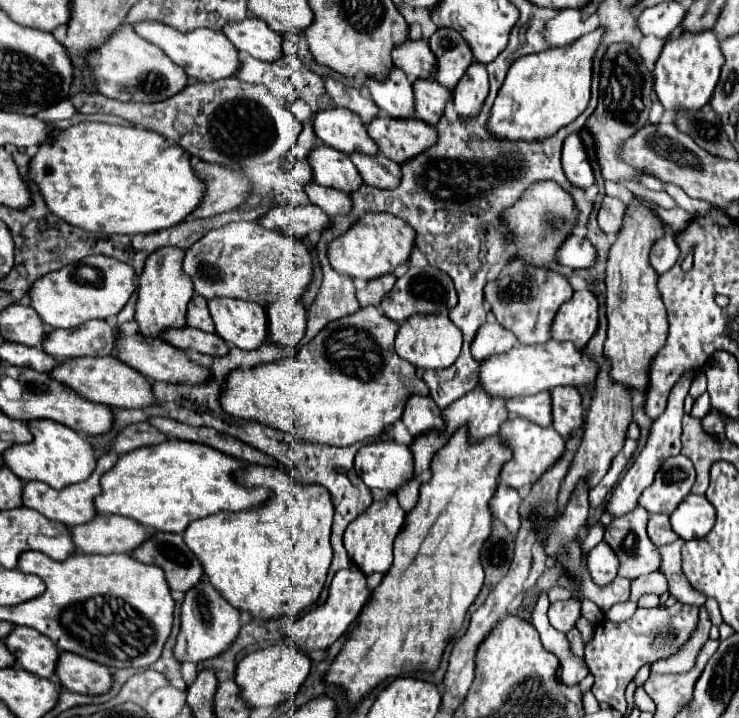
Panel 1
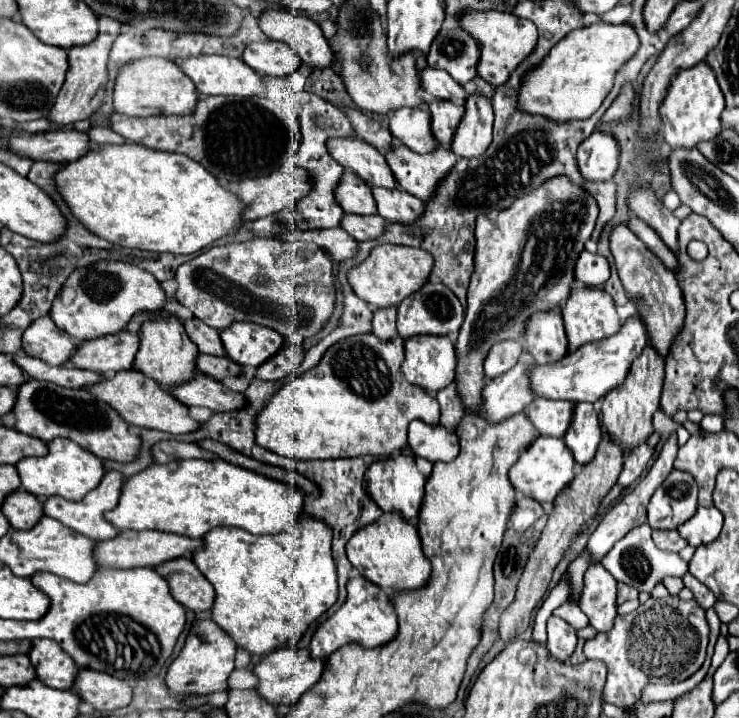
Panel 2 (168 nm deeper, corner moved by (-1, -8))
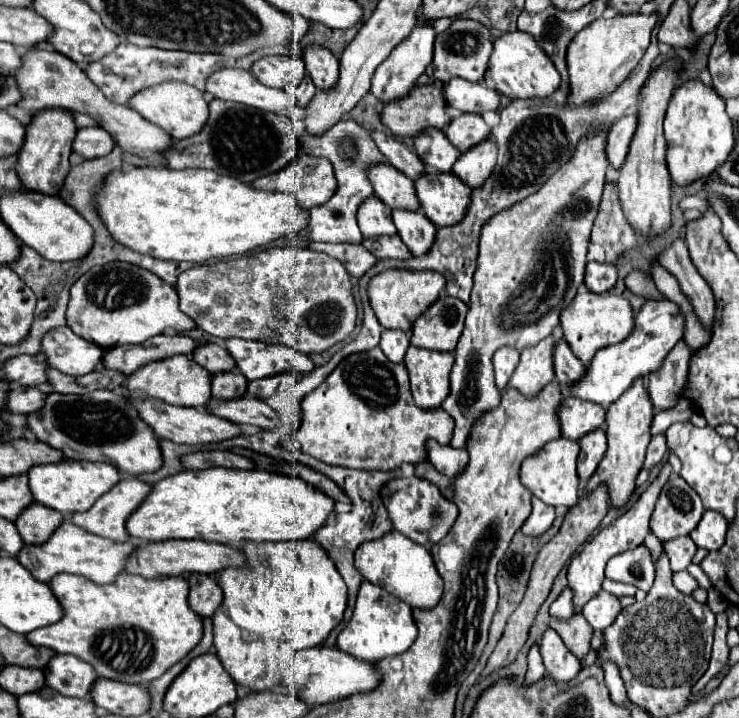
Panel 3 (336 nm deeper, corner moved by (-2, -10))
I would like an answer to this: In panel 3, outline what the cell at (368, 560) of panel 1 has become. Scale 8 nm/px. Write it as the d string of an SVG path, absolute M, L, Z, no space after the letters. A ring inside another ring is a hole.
M390 530L378 540L364 542L354 552L356 568L358 572L372 584L382 586L392 596L404 600L412 608L434 608L442 596L442 578L436 572L434 560L430 556L430 550L422 544L412 542L404 534Z

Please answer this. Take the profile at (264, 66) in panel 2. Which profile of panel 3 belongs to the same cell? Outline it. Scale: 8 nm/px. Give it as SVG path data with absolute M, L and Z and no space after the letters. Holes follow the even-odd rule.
M264 56L254 62L252 74L266 86L284 88L298 86L306 76L302 58L296 56Z

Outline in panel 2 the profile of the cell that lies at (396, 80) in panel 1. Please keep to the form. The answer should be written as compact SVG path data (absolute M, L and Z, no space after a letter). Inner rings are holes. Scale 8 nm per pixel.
M421 108L395 110L389 118L389 130L397 142L413 152L429 154L439 148L439 142L431 132L431 116L427 108L425 112Z

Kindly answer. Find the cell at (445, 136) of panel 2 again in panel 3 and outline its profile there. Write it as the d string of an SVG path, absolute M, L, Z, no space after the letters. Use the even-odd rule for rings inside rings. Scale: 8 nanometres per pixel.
M460 114L450 120L444 134L460 152L466 152L490 136L490 126L486 126L478 114Z

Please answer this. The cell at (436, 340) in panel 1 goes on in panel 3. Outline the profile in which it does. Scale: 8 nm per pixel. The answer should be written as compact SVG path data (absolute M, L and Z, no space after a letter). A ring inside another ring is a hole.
M410 346L404 364L410 374L416 406L426 410L438 408L450 392L450 370L454 364L454 354Z

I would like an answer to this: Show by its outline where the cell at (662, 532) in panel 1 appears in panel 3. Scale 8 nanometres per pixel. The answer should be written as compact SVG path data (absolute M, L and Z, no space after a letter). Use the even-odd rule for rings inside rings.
M678 536L668 542L662 542L662 548L670 560L672 572L686 570L686 566L692 562L692 556L696 554L696 544L688 536Z

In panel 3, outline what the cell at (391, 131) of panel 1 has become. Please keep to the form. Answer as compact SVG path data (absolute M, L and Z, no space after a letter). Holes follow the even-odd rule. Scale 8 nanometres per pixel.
M426 170L414 180L420 210L436 226L452 226L466 214L466 202L470 202L470 186L456 178L452 172Z

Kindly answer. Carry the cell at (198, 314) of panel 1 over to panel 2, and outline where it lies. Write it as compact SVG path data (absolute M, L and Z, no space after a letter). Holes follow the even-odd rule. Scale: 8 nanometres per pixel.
M193 318L185 322L185 332L197 344L201 354L211 354L211 356L225 356L225 348L219 338L219 330L209 328L205 322Z

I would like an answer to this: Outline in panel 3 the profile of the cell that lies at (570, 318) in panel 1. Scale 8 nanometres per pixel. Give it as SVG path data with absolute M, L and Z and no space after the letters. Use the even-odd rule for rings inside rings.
M582 292L582 294L576 294L574 300L560 312L560 324L564 330L564 338L572 348L574 356L580 358L584 364L588 364L598 348L616 344L630 334L634 324L634 312L626 298L614 296L608 292L606 294Z

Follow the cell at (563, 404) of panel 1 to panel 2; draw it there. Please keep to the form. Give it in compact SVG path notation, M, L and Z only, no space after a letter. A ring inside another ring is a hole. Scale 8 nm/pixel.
M579 402L573 414L573 422L571 428L565 434L565 444L569 444L575 460L579 466L587 464L593 460L597 446L601 442L601 422L599 422L599 414L595 410L593 404L585 404Z

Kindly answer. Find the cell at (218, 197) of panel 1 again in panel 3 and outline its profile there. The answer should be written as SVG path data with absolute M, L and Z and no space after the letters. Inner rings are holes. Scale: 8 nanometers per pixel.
M306 154L306 156L294 158L294 162L290 162L290 166L284 166L282 170L278 170L278 174L268 174L268 176L254 180L252 186L258 190L290 194L290 196L294 196L294 200L298 202L298 206L302 210L310 210L332 198L332 194L336 190L336 178L334 178L332 164L326 158L316 158L316 156Z

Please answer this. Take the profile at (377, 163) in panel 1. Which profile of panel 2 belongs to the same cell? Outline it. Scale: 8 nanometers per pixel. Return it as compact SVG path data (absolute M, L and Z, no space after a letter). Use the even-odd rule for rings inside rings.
M373 188L373 196L377 200L379 214L385 220L397 222L397 224L413 224L421 216L423 204L409 192L395 188L395 190L385 190L385 188Z

